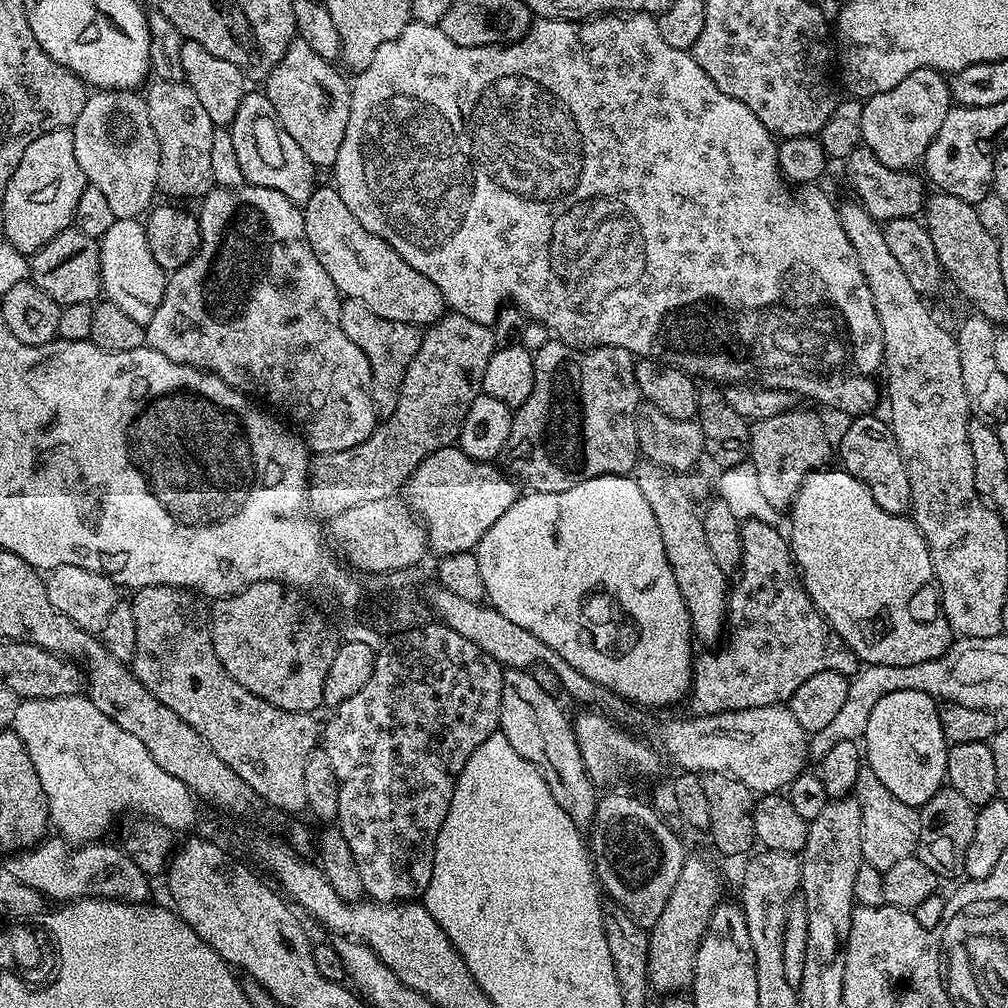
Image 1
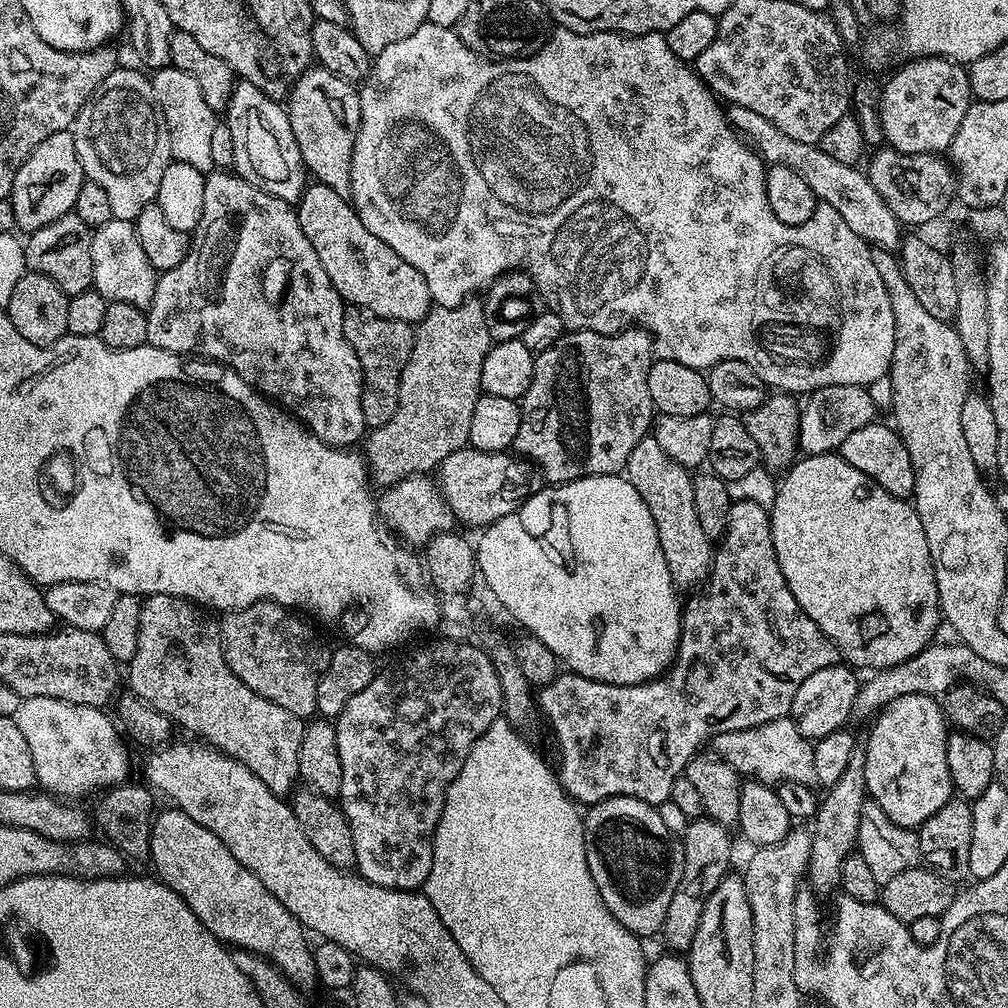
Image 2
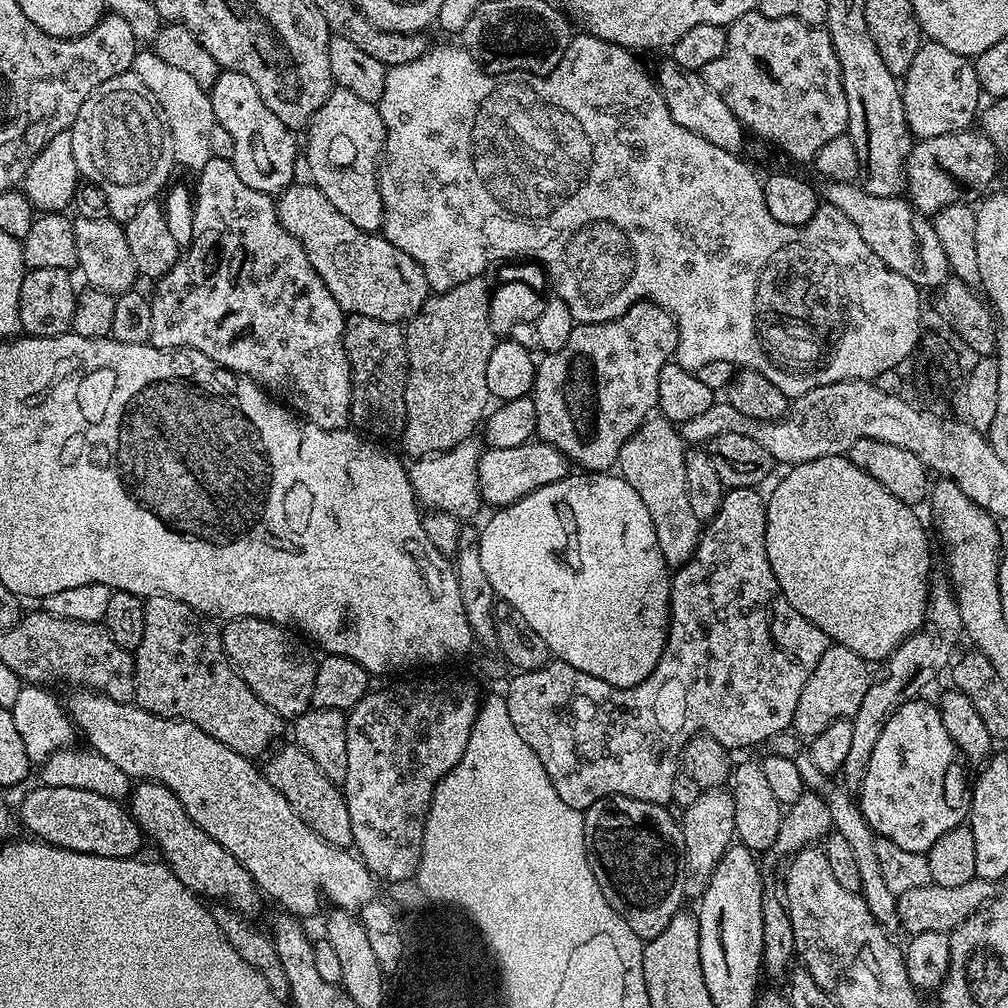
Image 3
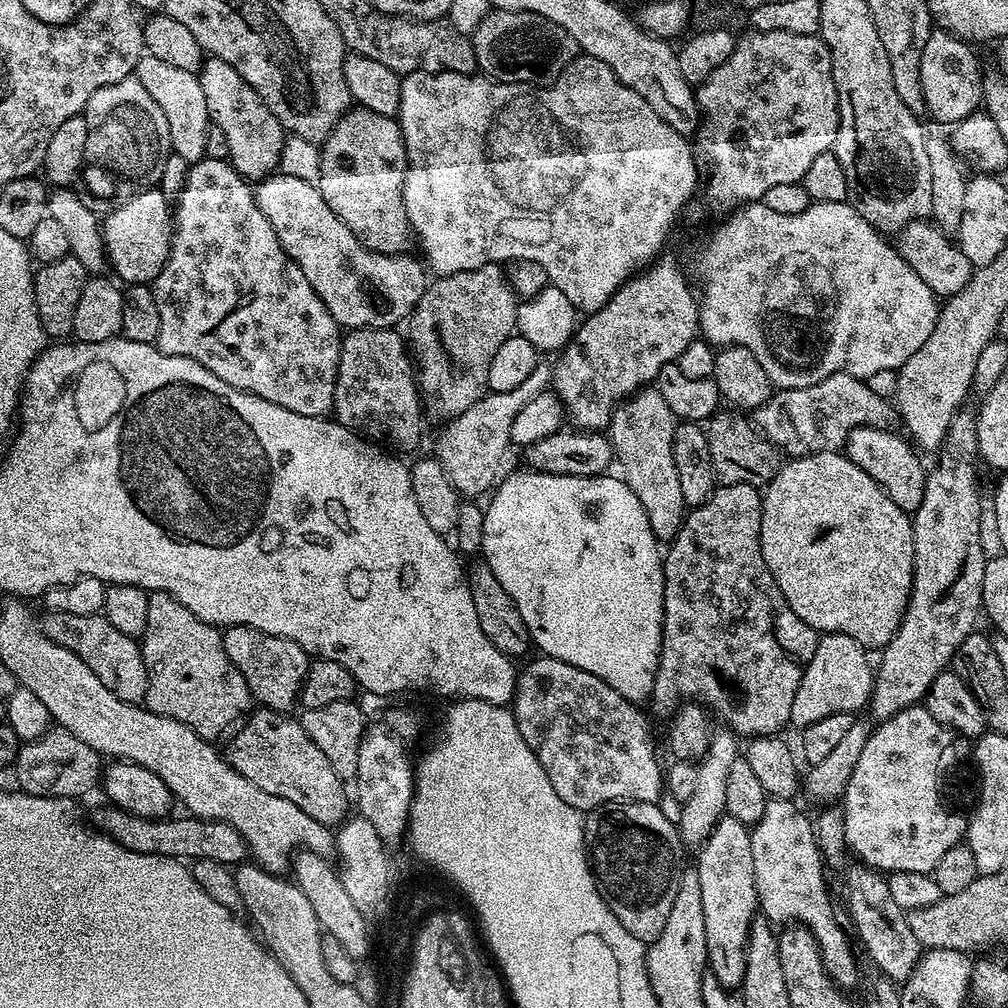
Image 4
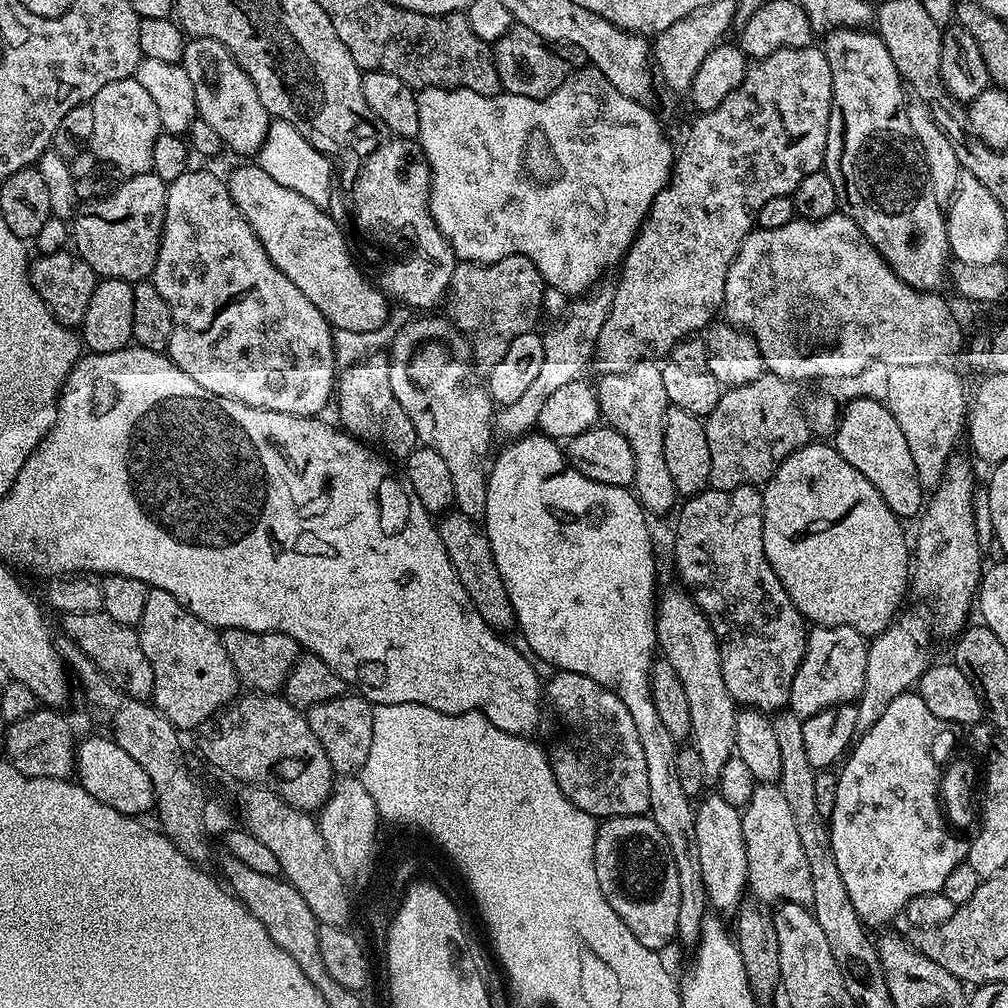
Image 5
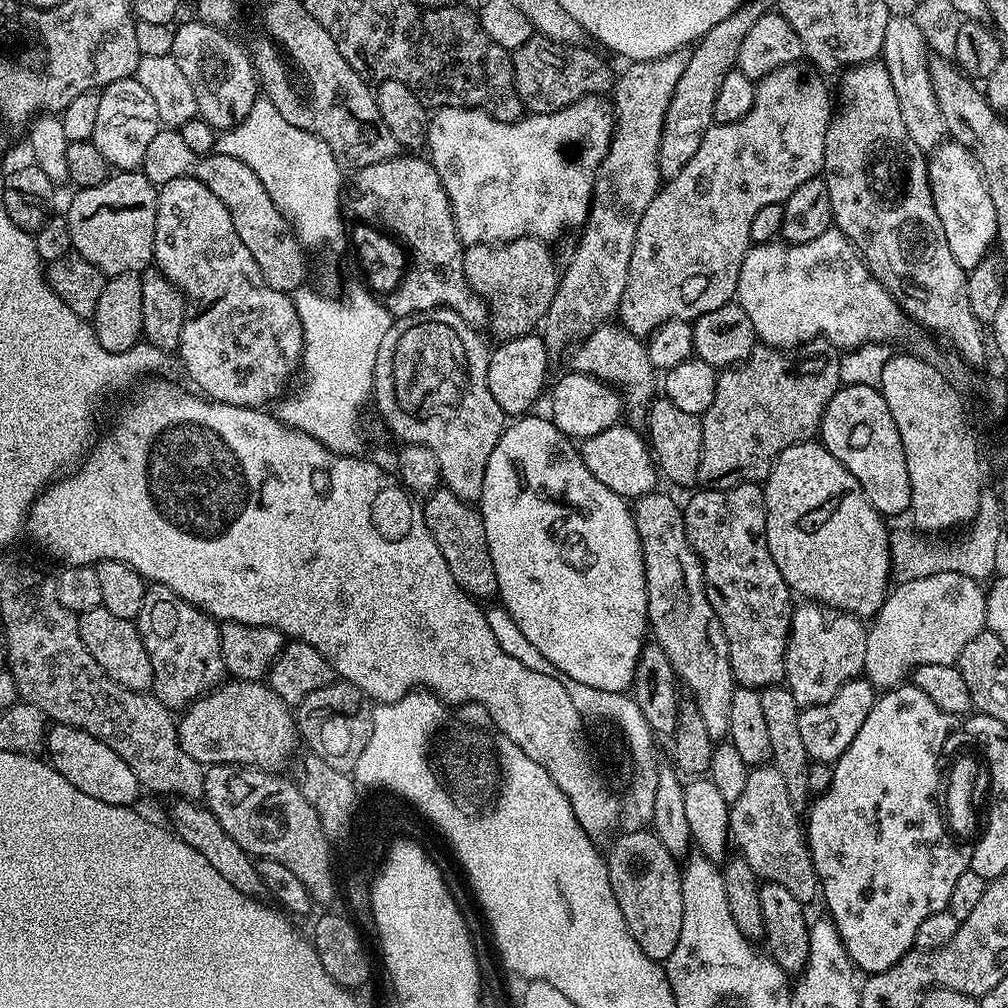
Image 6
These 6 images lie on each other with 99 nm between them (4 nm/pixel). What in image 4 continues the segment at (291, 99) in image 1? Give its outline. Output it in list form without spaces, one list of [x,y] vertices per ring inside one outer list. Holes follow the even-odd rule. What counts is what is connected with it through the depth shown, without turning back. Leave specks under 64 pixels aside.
[[[359,106],[345,112],[344,117],[330,130],[330,134],[319,145],[320,179],[318,187],[322,198],[326,198],[326,206],[334,210],[334,214],[366,246],[371,252],[381,252],[387,256],[398,256],[413,247],[414,233],[406,218],[406,206],[402,198],[404,175],[408,169],[408,155],[402,138],[399,119],[374,114]]]

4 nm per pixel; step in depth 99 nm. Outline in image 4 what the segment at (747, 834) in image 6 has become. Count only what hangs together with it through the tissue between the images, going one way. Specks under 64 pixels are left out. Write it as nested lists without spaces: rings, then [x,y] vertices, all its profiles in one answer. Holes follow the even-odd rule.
[[[769,799],[762,818],[751,825],[750,854],[754,854],[754,890],[759,911],[773,922],[795,922],[814,934],[820,947],[822,962],[830,978],[842,990],[857,987],[856,956],[848,941],[850,932],[840,925],[832,896],[828,893],[828,880],[824,877],[826,865],[816,845],[813,821],[792,800]]]

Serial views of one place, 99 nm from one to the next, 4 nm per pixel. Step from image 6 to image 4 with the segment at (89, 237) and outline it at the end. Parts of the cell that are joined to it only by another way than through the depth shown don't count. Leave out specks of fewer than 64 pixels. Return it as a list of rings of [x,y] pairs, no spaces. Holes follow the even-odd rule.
[[[153,186],[137,191],[137,196],[120,204],[102,220],[104,251],[117,281],[129,284],[151,285],[158,278],[162,266],[166,266],[172,249],[174,231],[174,208],[169,197]]]

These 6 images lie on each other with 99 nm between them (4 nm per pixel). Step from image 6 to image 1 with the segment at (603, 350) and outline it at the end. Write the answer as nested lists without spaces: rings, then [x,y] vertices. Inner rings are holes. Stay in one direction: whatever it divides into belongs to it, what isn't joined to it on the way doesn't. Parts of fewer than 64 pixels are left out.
[[[641,459],[634,469],[634,479],[638,490],[642,490],[642,498],[650,502],[650,510],[654,514],[654,522],[658,522],[658,534],[662,534],[662,550],[666,550],[666,562],[670,562],[670,570],[674,570],[674,582],[678,582],[678,590],[686,602],[688,617],[692,623],[692,634],[704,646],[716,646],[721,643],[726,632],[726,617],[728,615],[729,581],[726,574],[714,562],[710,550],[706,546],[706,534],[702,534],[702,522],[698,506],[692,502],[688,488],[683,484],[681,473],[674,472],[666,466],[658,466],[654,462]]]

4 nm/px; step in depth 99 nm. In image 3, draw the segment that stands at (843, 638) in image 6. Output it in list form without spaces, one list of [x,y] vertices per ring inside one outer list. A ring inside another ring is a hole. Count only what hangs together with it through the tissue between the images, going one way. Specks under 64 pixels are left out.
[[[841,644],[828,647],[826,654],[822,654],[818,666],[814,666],[814,674],[806,678],[806,686],[802,686],[802,698],[798,698],[798,710],[794,710],[792,728],[801,737],[811,738],[822,734],[822,730],[826,730],[826,726],[834,722],[851,720],[854,714],[858,714],[862,698],[866,698],[866,690],[870,683],[868,668],[869,661],[854,654],[854,650]]]

